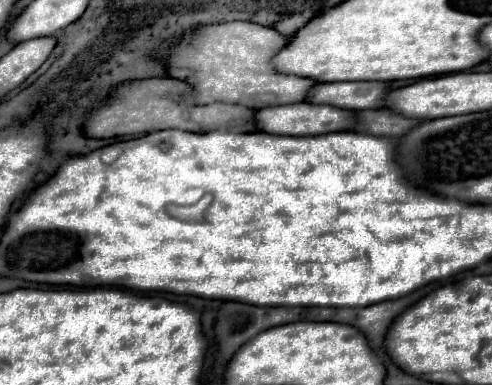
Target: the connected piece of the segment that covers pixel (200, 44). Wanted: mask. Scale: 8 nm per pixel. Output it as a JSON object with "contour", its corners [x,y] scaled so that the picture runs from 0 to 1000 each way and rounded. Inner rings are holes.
{"contour":[[[472,55],[447,65],[407,70],[390,101],[374,101],[362,122],[346,127],[341,195],[378,210],[394,231],[394,257],[407,273],[419,268],[488,268],[516,283],[585,273],[622,262],[630,231],[646,210],[602,195],[573,195],[553,169],[557,143],[585,117],[585,96],[533,70],[524,60]]]}

